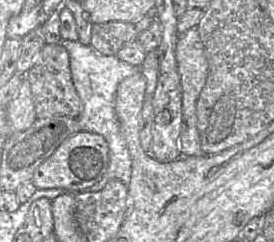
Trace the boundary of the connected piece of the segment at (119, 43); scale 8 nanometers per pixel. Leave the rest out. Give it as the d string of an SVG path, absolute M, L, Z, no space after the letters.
M123 21L93 24L90 45L103 55L116 55L125 44L126 31Z

